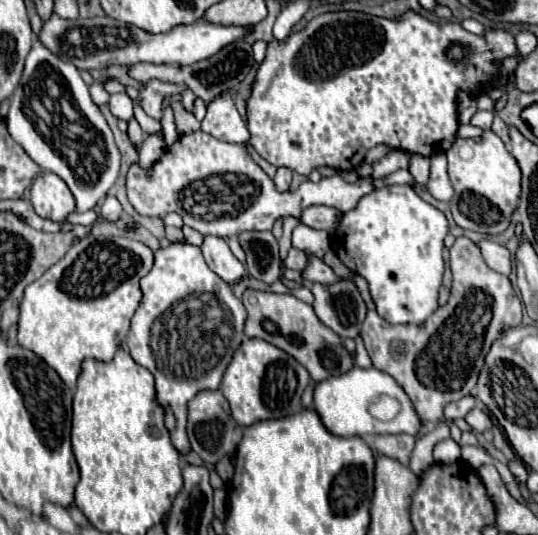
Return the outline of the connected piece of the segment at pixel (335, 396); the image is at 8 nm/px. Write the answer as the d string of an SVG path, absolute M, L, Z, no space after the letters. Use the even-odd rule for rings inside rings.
M355 366L353 370L349 370L341 376L331 376L327 380L321 380L319 384L315 384L313 408L319 414L325 428L335 436L371 436L371 434L401 434L401 432L415 436L421 426L421 422L417 420L417 414L413 412L413 404L409 404L409 398L405 396L405 392L401 392L397 382L389 374L385 374L377 368L363 370L363 368ZM381 394L391 396L401 404L399 414L391 422L375 420L369 414L369 404L375 398L379 398Z

